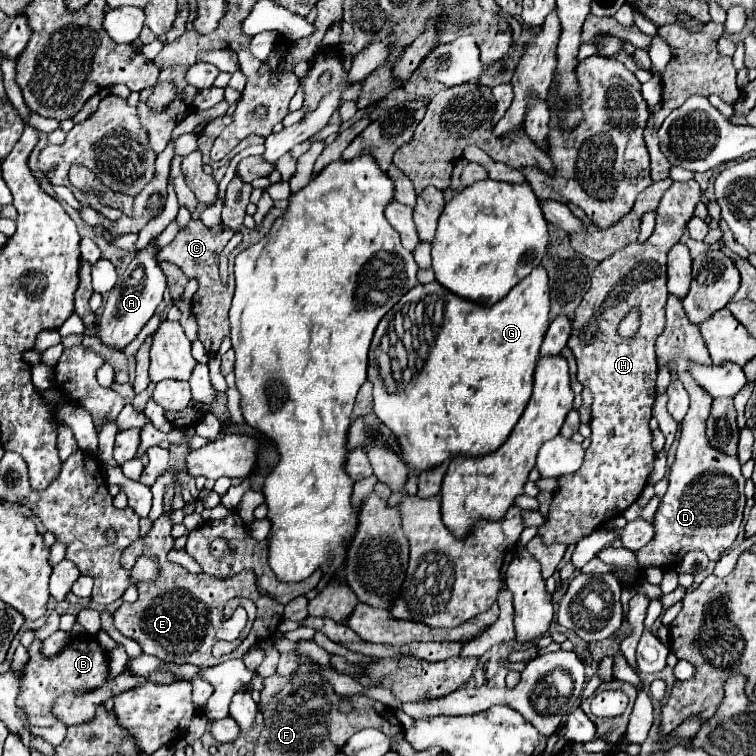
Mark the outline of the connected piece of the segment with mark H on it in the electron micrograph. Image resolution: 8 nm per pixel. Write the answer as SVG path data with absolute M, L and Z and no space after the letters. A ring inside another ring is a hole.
M673 182L673 186L665 192L659 208L657 208L657 224L653 234L643 242L627 244L625 248L613 252L609 258L601 260L591 274L591 288L583 296L581 304L575 310L575 318L571 322L571 338L567 346L571 348L577 360L577 380L593 392L593 418L591 426L591 446L585 452L583 466L571 474L559 478L559 490L555 492L549 518L543 526L539 526L539 536L551 542L567 542L575 544L583 536L597 530L601 524L611 518L623 514L643 492L647 478L653 470L655 450L651 448L651 408L655 402L655 376L657 376L657 360L655 360L655 340L665 330L665 302L667 302L667 286L665 286L665 264L669 250L679 242L685 232L685 224L693 216L693 210L699 202L699 184L697 182ZM627 310L639 310L641 326L633 338L621 338L617 334L617 326L627 314Z

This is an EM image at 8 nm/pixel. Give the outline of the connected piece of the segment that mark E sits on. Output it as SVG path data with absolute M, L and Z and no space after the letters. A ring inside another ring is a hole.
M165 512L159 520L153 522L153 526L145 538L139 538L131 546L125 548L125 552L121 556L121 566L125 570L131 570L139 556L153 556L159 564L159 578L153 584L149 584L149 582L137 582L135 584L139 590L137 602L135 604L123 604L113 614L117 630L123 636L135 640L145 654L157 656L159 660L171 662L177 666L195 664L199 668L217 666L229 658L241 658L255 642L269 640L277 632L277 626L283 618L283 606L279 602L275 602L273 598L259 594L259 590L255 586L255 576L251 572L241 572L241 574L235 574L229 578L211 578L209 574L203 574L203 572L201 574L189 574L179 564L169 562L167 552L173 548L171 526L173 526L171 514ZM235 596L243 596L243 598L253 600L257 606L257 618L255 618L255 624L251 628L251 634L241 642L239 648L235 648L229 656L215 658L211 654L211 648L219 640L223 606L227 604L227 600L231 600Z

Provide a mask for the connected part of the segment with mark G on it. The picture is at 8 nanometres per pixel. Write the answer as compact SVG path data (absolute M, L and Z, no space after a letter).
M541 266L491 308L461 300L439 282L425 284L421 300L431 294L445 304L443 324L425 366L403 394L385 392L385 384L377 376L379 368L373 360L377 340L369 352L367 378L373 382L375 416L391 430L405 464L413 470L407 474L403 492L389 496L391 504L399 504L405 494L417 494L421 472L441 466L453 456L491 454L509 438L531 398L533 370L549 326L549 282Z

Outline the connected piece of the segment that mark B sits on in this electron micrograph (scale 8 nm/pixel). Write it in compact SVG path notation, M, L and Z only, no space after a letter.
M89 634L79 636L53 658L43 658L39 648L41 648L39 640L35 640L27 648L29 662L19 670L21 688L17 696L17 706L25 710L31 726L51 726L57 722L57 718L51 718L51 702L55 702L55 698L67 692L87 692L103 684L107 676L107 662L105 662L105 650Z

